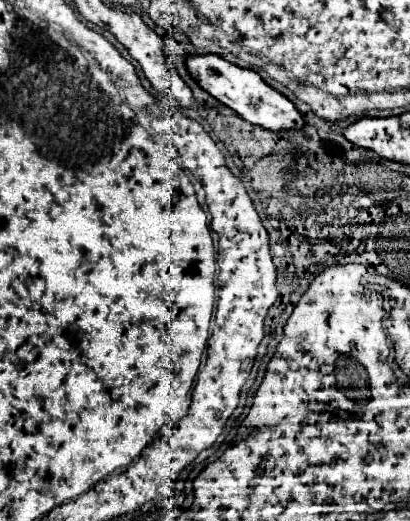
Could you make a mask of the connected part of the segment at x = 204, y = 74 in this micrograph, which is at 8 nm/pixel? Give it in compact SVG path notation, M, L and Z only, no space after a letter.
M205 54L205 56L189 56L187 68L193 78L197 78L199 86L209 92L213 98L217 98L221 104L229 106L233 112L237 112L243 120L249 124L257 124L271 132L285 132L285 130L301 130L305 126L305 120L301 112L295 108L295 104L285 98L281 92L273 90L269 84L261 80L261 76L253 70L239 68L227 60L223 60L217 54Z

